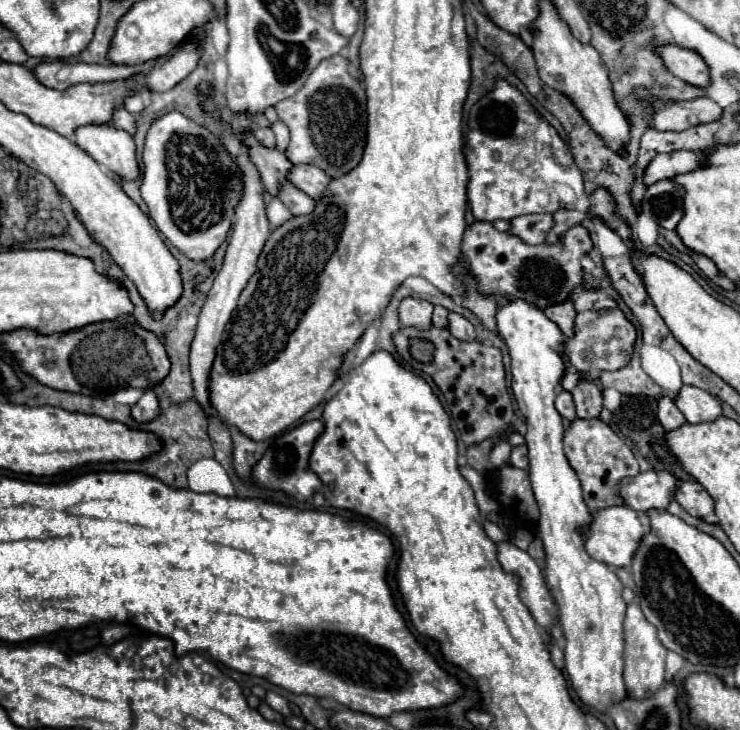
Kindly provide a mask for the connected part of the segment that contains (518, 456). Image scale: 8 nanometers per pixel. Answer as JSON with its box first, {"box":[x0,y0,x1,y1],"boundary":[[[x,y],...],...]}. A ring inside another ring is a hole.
{"box":[510,445,528,469],"boundary":[[[524,445],[520,447],[512,447],[512,455],[510,455],[510,463],[518,469],[528,469],[528,449]]]}

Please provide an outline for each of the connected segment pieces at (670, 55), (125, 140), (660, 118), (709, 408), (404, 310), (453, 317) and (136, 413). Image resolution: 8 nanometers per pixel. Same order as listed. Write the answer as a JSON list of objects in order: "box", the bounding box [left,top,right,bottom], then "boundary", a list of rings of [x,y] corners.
[{"box":[656,45,710,87],"boundary":[[[678,45],[658,47],[656,53],[662,55],[666,67],[684,83],[694,87],[710,87],[710,69],[698,53]]]},{"box":[76,125,140,181],"boundary":[[[86,125],[76,131],[76,143],[112,177],[134,181],[140,177],[132,135],[114,125]]]},{"box":[648,97,722,131],"boundary":[[[648,97],[656,107],[654,129],[658,131],[684,131],[694,125],[712,123],[722,117],[722,107],[710,97],[696,97],[692,101],[680,101],[664,105],[656,97]]]},{"box":[674,385,722,425],"boundary":[[[684,385],[674,403],[684,413],[686,421],[694,425],[716,421],[722,415],[720,401],[708,391],[702,391],[692,385]]]},{"box":[400,297,434,329],"boundary":[[[406,297],[400,303],[400,323],[402,323],[402,327],[428,329],[432,325],[432,311],[434,311],[432,303],[424,301],[424,299]]]},{"box":[448,313,476,341],"boundary":[[[450,313],[448,319],[450,319],[448,331],[450,331],[456,339],[460,339],[460,341],[476,341],[474,325],[472,325],[466,317],[462,317],[462,315],[458,315],[458,313]]]},{"box":[132,389,160,423],"boundary":[[[148,389],[140,397],[140,401],[132,407],[132,417],[138,423],[148,423],[148,421],[156,419],[158,413],[160,413],[160,403],[158,403],[158,395],[152,389]]]}]

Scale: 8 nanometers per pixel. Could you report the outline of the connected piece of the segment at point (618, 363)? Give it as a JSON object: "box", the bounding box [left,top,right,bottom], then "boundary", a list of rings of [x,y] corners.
{"box":[564,309,638,373],"boundary":[[[588,309],[576,315],[576,333],[574,337],[566,339],[564,351],[570,363],[580,373],[586,373],[592,367],[598,371],[616,371],[628,365],[628,361],[632,359],[636,337],[638,337],[636,327],[626,319],[626,315],[620,309],[600,309],[600,311]]]}

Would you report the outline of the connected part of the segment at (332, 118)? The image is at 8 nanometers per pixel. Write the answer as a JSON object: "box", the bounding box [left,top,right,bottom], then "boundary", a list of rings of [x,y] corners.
{"box":[276,55,366,179],"boundary":[[[334,55],[324,59],[308,77],[306,85],[276,105],[278,117],[290,129],[290,145],[284,155],[294,165],[316,165],[332,179],[350,173],[364,155],[366,145],[366,93],[358,79],[348,73],[348,59]]]}

